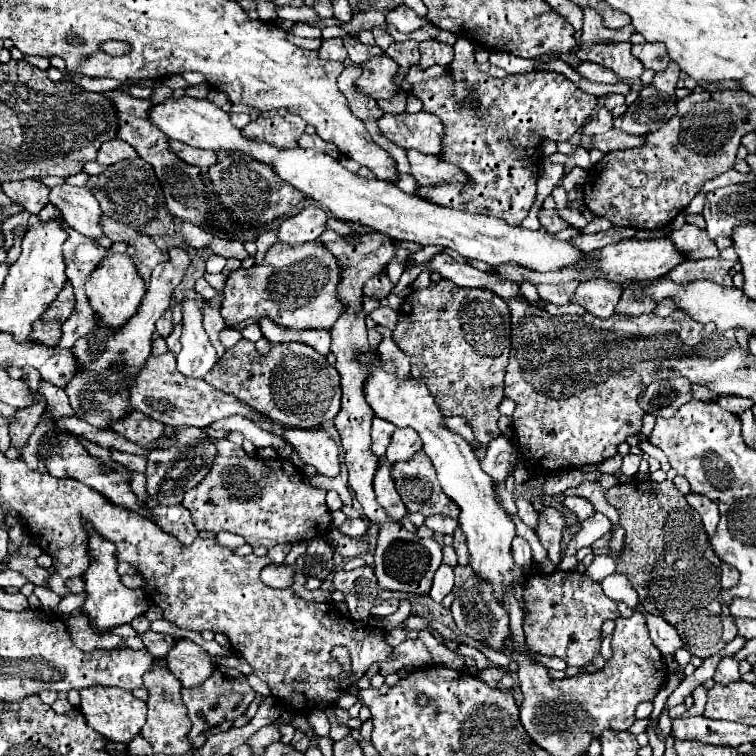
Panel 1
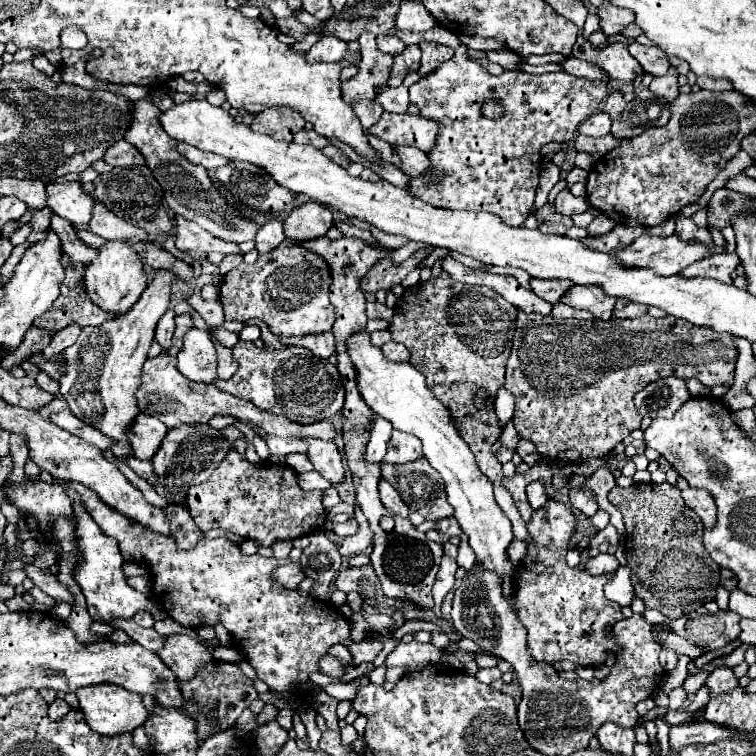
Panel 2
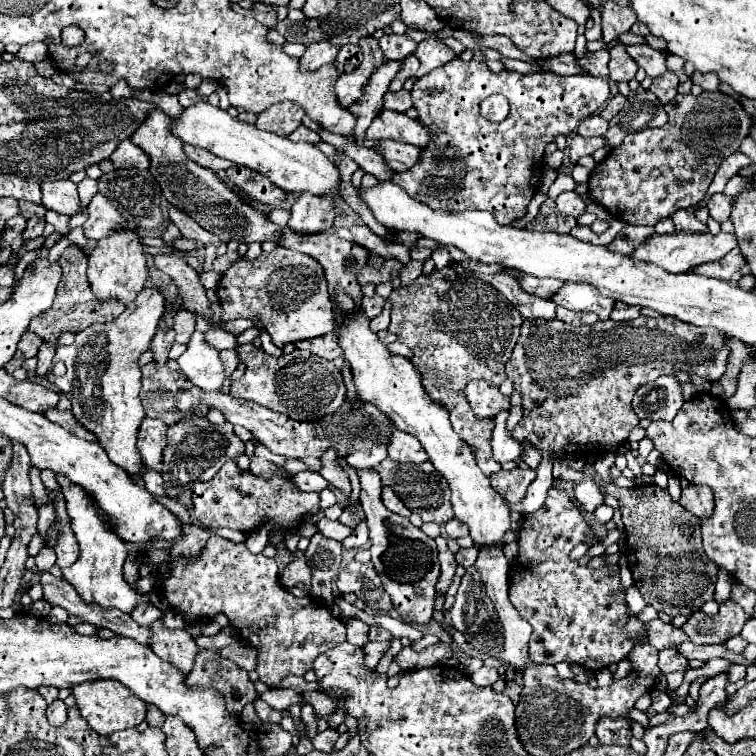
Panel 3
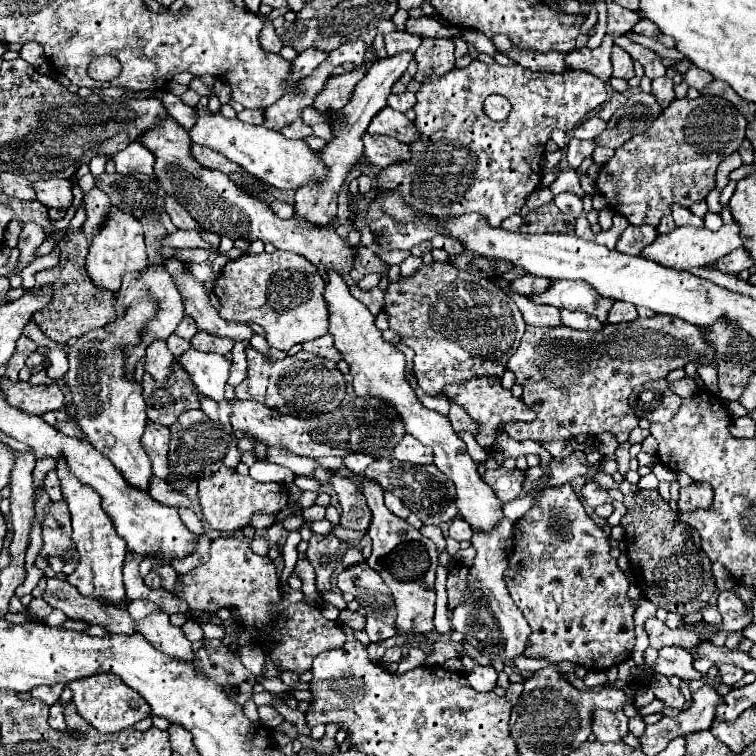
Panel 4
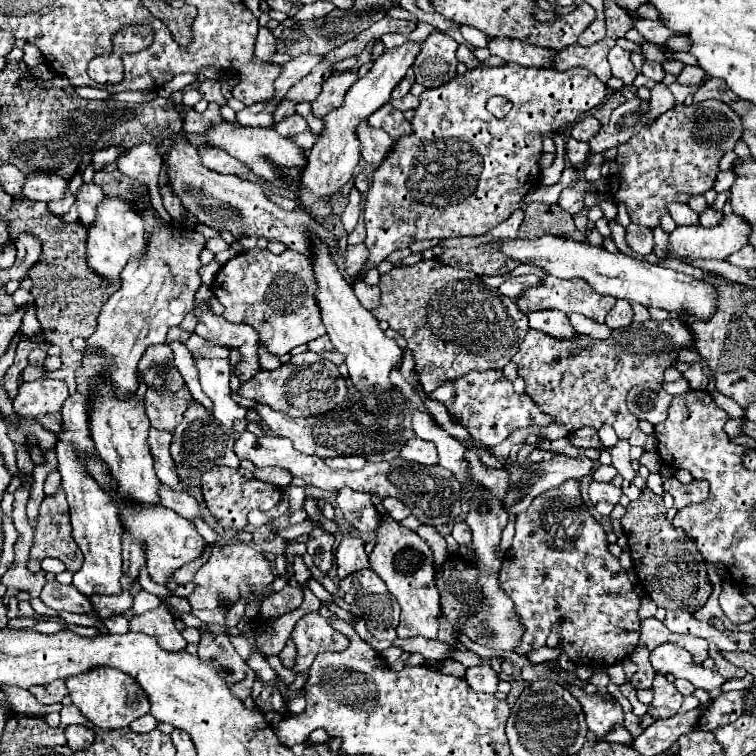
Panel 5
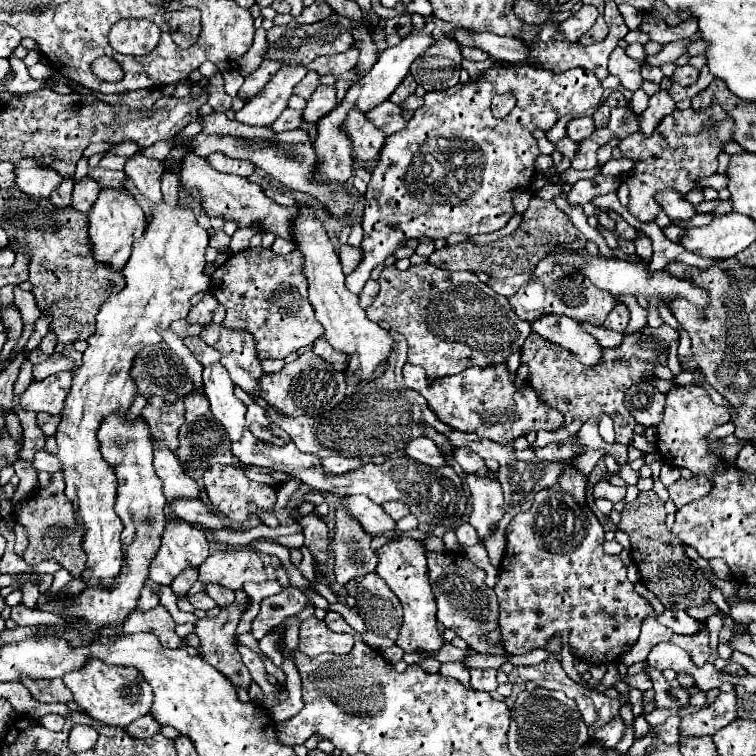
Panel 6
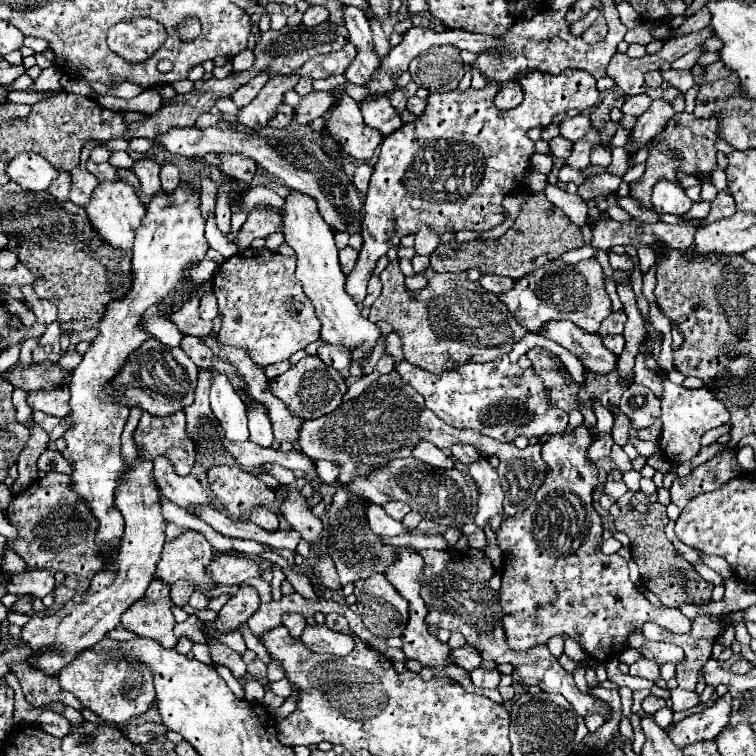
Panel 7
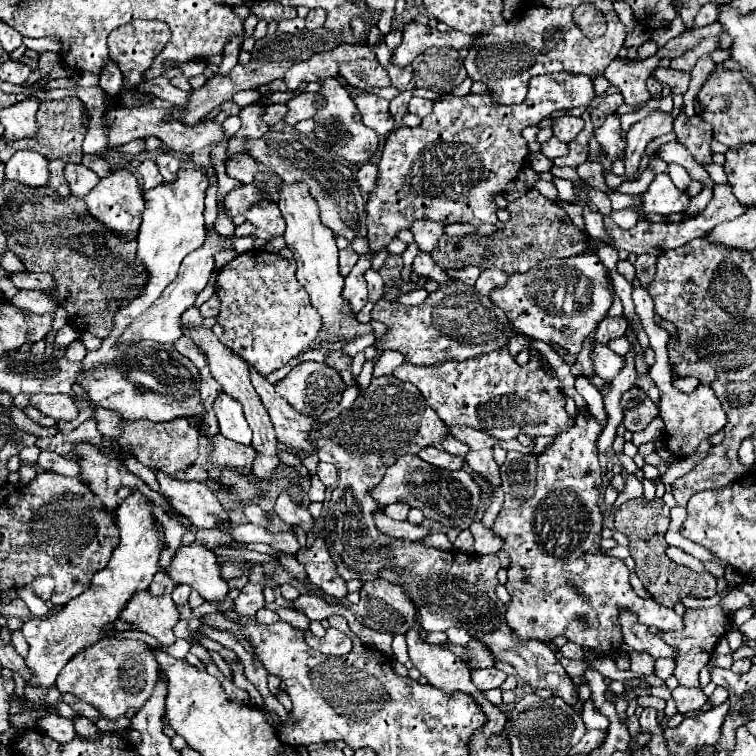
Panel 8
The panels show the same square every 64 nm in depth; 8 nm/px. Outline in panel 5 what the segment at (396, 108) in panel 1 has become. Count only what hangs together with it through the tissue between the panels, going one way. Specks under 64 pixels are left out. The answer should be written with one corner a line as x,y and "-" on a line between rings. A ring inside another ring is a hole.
408,94
408,96
400,98
400,100
392,100
392,106
398,108
398,110
402,110
402,112
406,112
406,110
414,110
418,104
420,104
420,100
418,100
416,96
412,96
412,94

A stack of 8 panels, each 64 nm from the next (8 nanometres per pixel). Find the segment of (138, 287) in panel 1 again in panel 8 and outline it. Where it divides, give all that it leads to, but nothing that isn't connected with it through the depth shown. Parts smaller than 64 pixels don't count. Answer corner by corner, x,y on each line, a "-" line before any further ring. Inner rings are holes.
118,166
116,170
110,172
110,176
102,178
98,182
98,186
84,200
86,200
92,216
96,216
96,220
100,220
102,224
112,228
116,234
120,234
122,238
136,236
136,232
140,228
140,216
144,210
144,202
142,202
142,188
138,184
138,178
130,170

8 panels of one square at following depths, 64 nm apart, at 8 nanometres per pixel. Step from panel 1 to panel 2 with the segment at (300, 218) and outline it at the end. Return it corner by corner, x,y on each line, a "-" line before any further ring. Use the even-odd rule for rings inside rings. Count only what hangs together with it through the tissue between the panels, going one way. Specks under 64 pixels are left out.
314,200
298,204
284,224
290,240
312,240
316,236
324,236
332,226
332,210

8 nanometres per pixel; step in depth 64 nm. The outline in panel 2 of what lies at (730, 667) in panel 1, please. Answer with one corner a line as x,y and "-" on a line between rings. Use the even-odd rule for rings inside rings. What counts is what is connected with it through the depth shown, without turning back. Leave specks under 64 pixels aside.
718,668
718,670
714,670
714,672
706,678
706,682
704,682
704,686
710,690
710,692
708,692
710,698
716,698
716,696
720,696
720,694
726,694
726,692
734,690
736,684
738,684
738,680
736,680
736,676
732,674
730,668

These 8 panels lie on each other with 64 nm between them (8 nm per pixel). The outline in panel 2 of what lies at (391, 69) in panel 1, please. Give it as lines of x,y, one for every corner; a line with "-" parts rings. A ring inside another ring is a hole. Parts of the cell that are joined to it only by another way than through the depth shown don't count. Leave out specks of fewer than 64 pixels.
362,34
358,44
362,50
362,62
358,66
358,72
356,76
340,84
342,100
346,104
354,104
364,98
374,100
386,88
386,80
392,68
390,54
380,52
376,46
376,35

